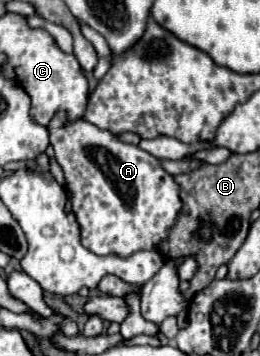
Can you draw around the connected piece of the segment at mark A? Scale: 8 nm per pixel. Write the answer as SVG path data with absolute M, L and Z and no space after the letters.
M53 115L47 131L49 141L55 149L55 159L65 175L63 189L69 195L73 213L81 227L83 247L101 257L105 255L129 257L135 251L159 251L159 245L165 239L169 239L169 229L175 227L177 217L181 215L183 209L181 187L175 181L175 177L163 169L161 161L151 153L143 151L141 147L121 141L119 135L93 127L93 123L85 121L83 117L69 123L65 115Z

